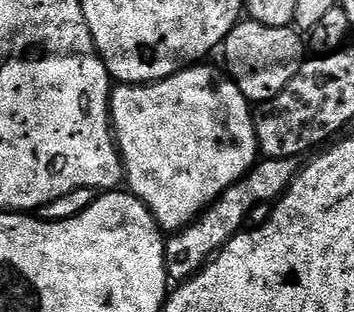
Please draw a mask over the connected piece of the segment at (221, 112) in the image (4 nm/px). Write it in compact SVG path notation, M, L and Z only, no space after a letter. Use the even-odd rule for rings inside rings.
M208 63L189 65L187 69L181 69L179 73L168 77L164 81L155 81L152 85L121 85L117 84L112 91L110 112L112 114L112 132L117 149L120 150L120 159L124 163L124 175L127 188L132 196L140 198L145 207L156 218L156 224L164 231L179 231L192 224L213 203L223 197L227 189L232 188L241 179L248 176L250 170L258 161L258 146L256 143L256 123L254 120L253 106L248 98L242 95L242 91L236 86L235 81L227 76L220 77L216 69L211 69Z

